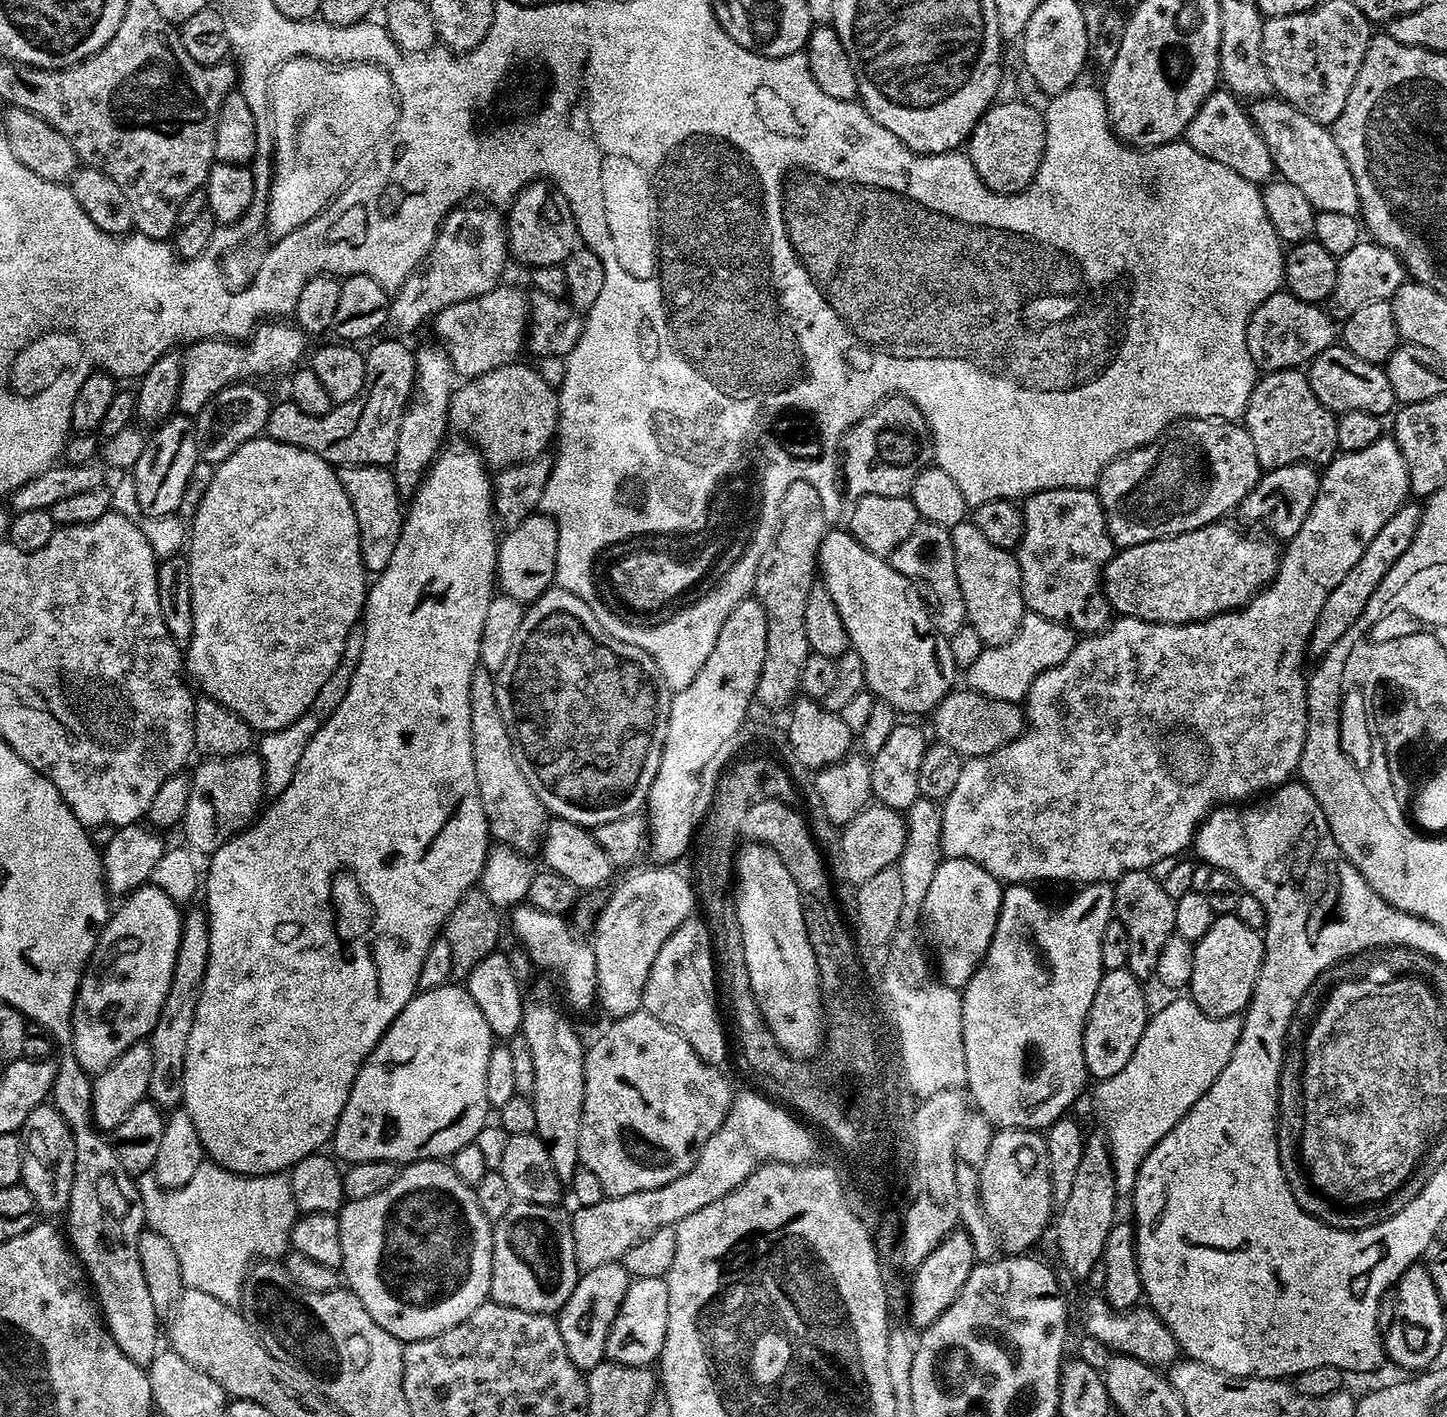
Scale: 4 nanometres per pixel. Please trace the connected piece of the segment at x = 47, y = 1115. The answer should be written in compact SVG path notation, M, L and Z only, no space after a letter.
M45 1102L38 1110L34 1110L24 1123L22 1129L22 1143L24 1145L24 1174L22 1188L27 1195L34 1198L37 1209L48 1216L56 1216L67 1213L68 1203L74 1190L78 1165L76 1162L76 1134L71 1123L64 1121L65 1116L51 1103Z

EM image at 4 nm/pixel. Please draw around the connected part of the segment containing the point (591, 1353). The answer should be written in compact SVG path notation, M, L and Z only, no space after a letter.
M620 1262L598 1266L598 1270L590 1270L577 1279L576 1289L565 1299L564 1307L558 1313L558 1325L564 1335L566 1350L576 1368L591 1370L605 1363L606 1342L628 1293L629 1283L628 1272Z

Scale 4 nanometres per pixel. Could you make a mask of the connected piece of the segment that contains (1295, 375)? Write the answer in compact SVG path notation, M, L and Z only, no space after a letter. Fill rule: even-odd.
M1300 370L1270 372L1257 379L1242 424L1250 438L1254 438L1254 450L1258 450L1261 467L1269 473L1295 464L1324 466L1338 452L1337 417L1318 402L1307 375Z

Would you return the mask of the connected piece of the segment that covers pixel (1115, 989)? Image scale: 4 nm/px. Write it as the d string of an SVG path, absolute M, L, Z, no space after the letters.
M1120 968L1117 972L1105 971L1104 980L1094 998L1094 1006L1088 1015L1088 1024L1084 1027L1084 1057L1093 1081L1103 1082L1126 1070L1149 1019L1144 988L1132 970Z

